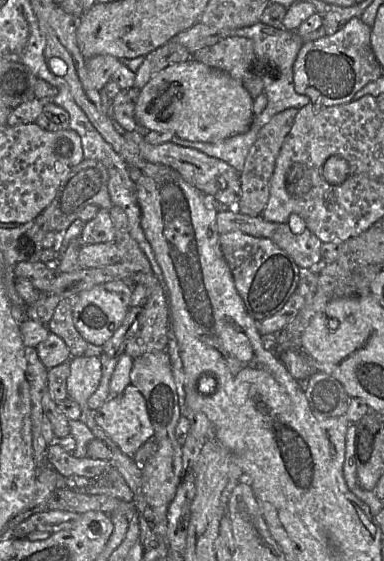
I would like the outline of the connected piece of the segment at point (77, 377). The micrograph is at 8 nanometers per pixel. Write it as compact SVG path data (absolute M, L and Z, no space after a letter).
M86 356L70 358L70 375L67 379L67 393L80 407L81 419L94 419L94 411L88 407L88 399L98 388L102 376L99 357Z

